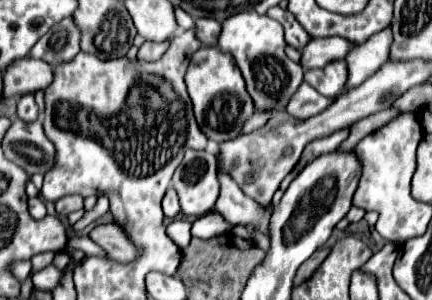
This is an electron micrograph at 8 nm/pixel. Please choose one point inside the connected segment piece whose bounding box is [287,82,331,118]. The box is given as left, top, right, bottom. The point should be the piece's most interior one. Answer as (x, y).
(306, 102)

